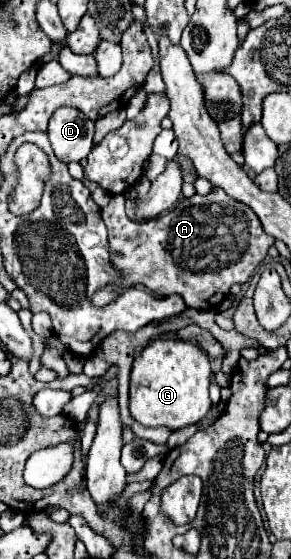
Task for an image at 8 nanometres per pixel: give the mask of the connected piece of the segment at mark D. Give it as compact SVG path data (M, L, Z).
M62 107L50 117L48 137L60 161L84 161L94 145L94 121L74 107Z

